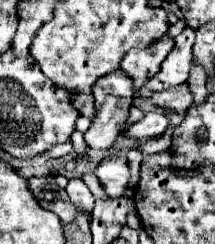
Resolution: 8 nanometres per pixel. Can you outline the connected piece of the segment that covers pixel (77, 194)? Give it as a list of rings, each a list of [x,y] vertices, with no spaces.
[[[71,179],[71,181],[69,181],[69,185],[67,185],[67,193],[69,193],[71,203],[73,203],[75,207],[79,207],[87,217],[91,217],[95,197],[91,195],[89,187],[87,187],[81,179]]]

